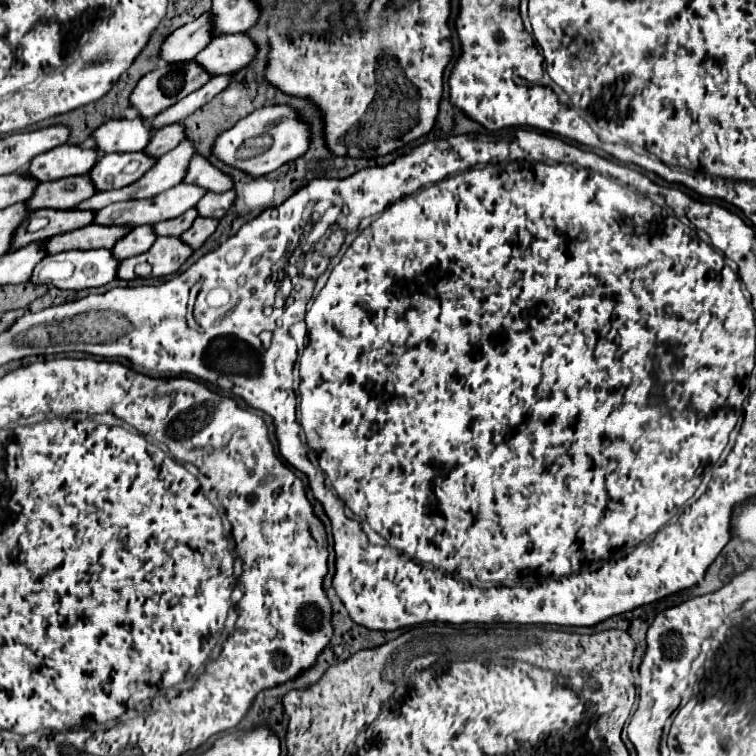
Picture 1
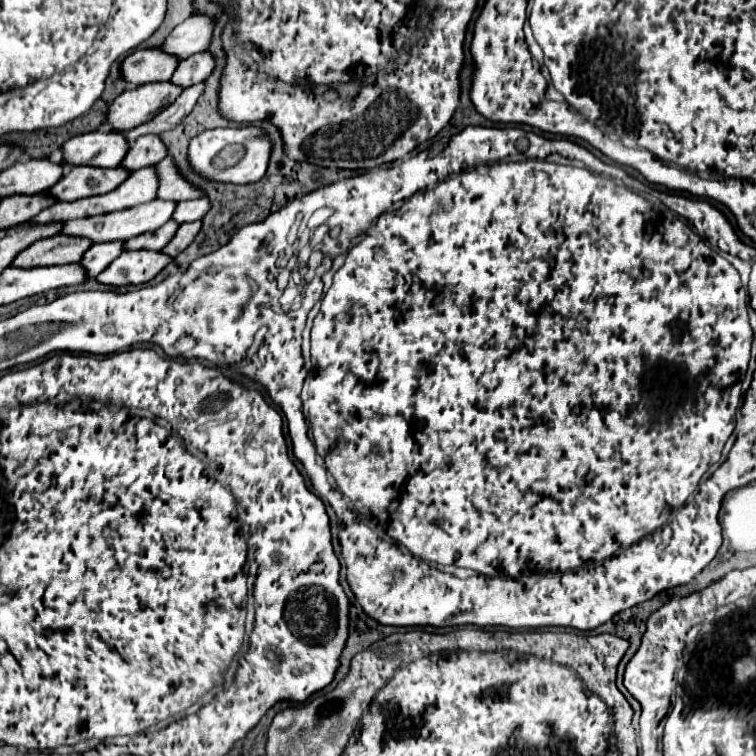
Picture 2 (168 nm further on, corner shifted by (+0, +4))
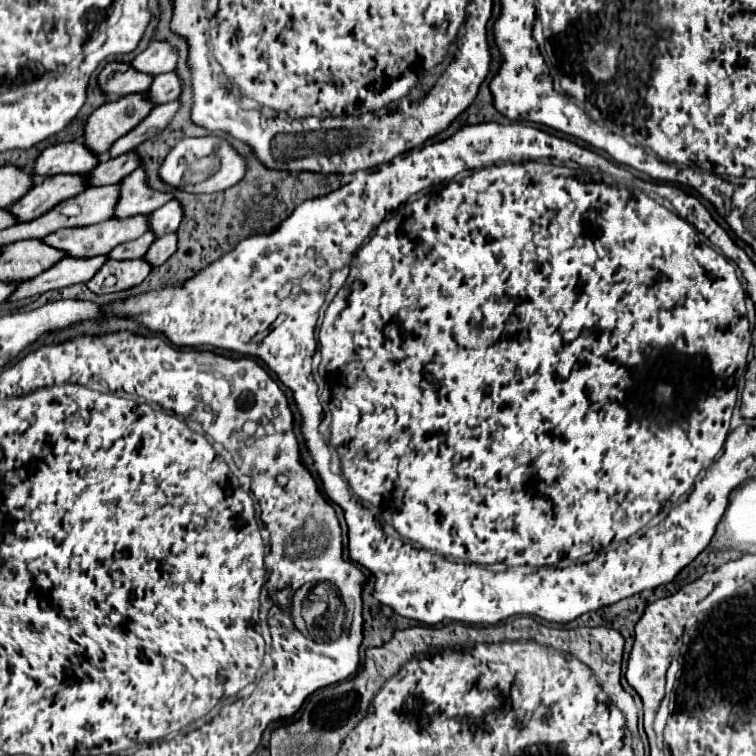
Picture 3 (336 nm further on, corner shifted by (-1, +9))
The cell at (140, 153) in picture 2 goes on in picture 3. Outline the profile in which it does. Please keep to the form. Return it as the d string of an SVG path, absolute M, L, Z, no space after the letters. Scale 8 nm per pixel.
M128 151L120 157L108 159L108 161L100 161L98 167L94 171L90 171L92 175L92 185L108 185L108 183L120 183L124 177L128 177L138 165L140 165L140 155L134 151Z

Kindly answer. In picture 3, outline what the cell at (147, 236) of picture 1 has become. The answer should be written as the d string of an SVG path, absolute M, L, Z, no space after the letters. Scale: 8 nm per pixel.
M96 255L96 257L64 257L60 263L50 267L48 271L40 273L38 277L24 281L10 301L42 295L50 289L62 289L74 283L86 283L90 281L96 271L106 263L108 255Z

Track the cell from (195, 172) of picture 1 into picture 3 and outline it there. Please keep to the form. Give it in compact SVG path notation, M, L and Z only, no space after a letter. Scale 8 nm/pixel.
M140 165L132 175L122 179L122 183L124 195L120 195L120 207L116 207L116 217L152 213L174 199L172 191L162 193L148 185L148 173L144 165Z

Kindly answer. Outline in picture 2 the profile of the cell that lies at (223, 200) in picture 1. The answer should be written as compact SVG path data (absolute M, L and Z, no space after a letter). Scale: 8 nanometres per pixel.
M205 198L187 200L187 202L177 202L175 212L173 212L173 220L175 220L177 224L201 220L201 218L205 216L207 208L209 208L209 200L205 200Z

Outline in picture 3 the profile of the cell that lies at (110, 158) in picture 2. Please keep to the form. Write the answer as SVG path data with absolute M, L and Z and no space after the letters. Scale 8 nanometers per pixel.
M58 143L40 153L36 159L34 175L58 173L90 173L100 163L100 157L84 143Z

